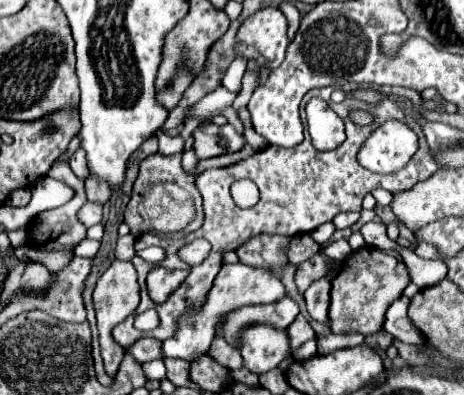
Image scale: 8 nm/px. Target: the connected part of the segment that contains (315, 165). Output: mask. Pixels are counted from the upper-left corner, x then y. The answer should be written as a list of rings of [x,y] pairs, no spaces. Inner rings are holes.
[[[320,87],[320,89],[312,89],[304,95],[304,99],[300,104],[300,116],[302,123],[304,124],[304,141],[296,147],[296,149],[282,149],[282,147],[276,147],[276,145],[268,145],[264,151],[258,151],[256,155],[252,155],[250,159],[246,161],[240,161],[232,167],[226,167],[226,169],[208,169],[204,171],[198,181],[196,181],[196,187],[198,191],[202,193],[204,197],[204,213],[206,213],[206,219],[204,219],[204,225],[190,233],[188,237],[206,237],[210,243],[212,243],[212,251],[208,255],[208,259],[202,263],[202,265],[196,265],[196,267],[188,267],[188,264],[184,263],[180,257],[178,257],[178,249],[182,249],[186,245],[186,239],[180,239],[180,241],[174,241],[174,239],[162,239],[154,233],[146,233],[142,237],[136,239],[134,243],[134,249],[140,251],[144,247],[150,247],[150,245],[158,245],[158,247],[164,247],[166,249],[166,259],[160,263],[162,267],[168,267],[168,269],[188,269],[188,277],[182,281],[182,285],[170,293],[168,301],[164,303],[154,303],[152,299],[148,299],[148,291],[146,285],[146,277],[150,273],[150,269],[154,269],[156,265],[154,263],[148,263],[144,261],[142,257],[134,255],[132,257],[132,265],[136,267],[138,271],[138,283],[140,284],[140,303],[138,309],[134,311],[134,315],[130,315],[128,319],[124,319],[120,325],[114,327],[112,335],[116,339],[116,343],[128,347],[132,341],[144,337],[144,335],[152,335],[159,341],[164,341],[170,338],[170,335],[174,335],[178,327],[178,317],[188,311],[188,309],[198,309],[200,303],[206,300],[206,293],[208,289],[212,287],[212,281],[214,277],[218,275],[220,271],[220,265],[222,265],[222,255],[226,251],[236,251],[240,245],[244,245],[244,241],[260,235],[260,233],[268,233],[268,235],[286,235],[286,237],[294,237],[294,235],[302,235],[302,233],[310,233],[314,231],[318,225],[326,223],[326,221],[332,221],[338,213],[342,211],[360,211],[362,209],[362,199],[366,193],[374,191],[376,187],[382,187],[390,193],[400,193],[400,191],[406,191],[410,189],[412,185],[416,185],[418,181],[426,179],[428,175],[436,173],[440,167],[432,161],[430,157],[430,149],[426,145],[426,139],[424,139],[424,133],[422,133],[422,127],[404,115],[404,111],[398,107],[398,103],[394,103],[392,99],[386,99],[382,101],[382,105],[378,107],[372,107],[372,105],[366,105],[362,101],[344,101],[340,105],[332,105],[332,109],[344,119],[346,123],[346,135],[348,139],[334,151],[318,151],[314,149],[312,145],[312,139],[307,129],[307,119],[305,107],[306,103],[312,99],[312,97],[320,97],[320,99],[330,99],[330,93],[334,91],[334,87]],[[352,111],[368,111],[372,113],[374,117],[374,123],[372,125],[366,125],[366,127],[360,127],[356,125],[352,119],[350,119],[350,113]],[[386,119],[400,119],[400,121],[406,121],[408,125],[412,125],[414,133],[418,135],[418,151],[414,153],[414,157],[410,159],[410,163],[398,171],[398,173],[390,173],[390,175],[378,175],[378,173],[370,173],[368,169],[360,167],[358,161],[356,161],[356,153],[360,149],[360,145],[368,139],[368,135],[372,133],[372,129],[386,121]],[[238,179],[250,179],[256,183],[258,191],[260,191],[260,201],[252,207],[252,209],[240,209],[236,207],[232,195],[230,195],[230,185]],[[154,307],[160,315],[160,327],[154,329],[154,331],[138,331],[134,329],[134,317],[140,315],[142,311]]]

